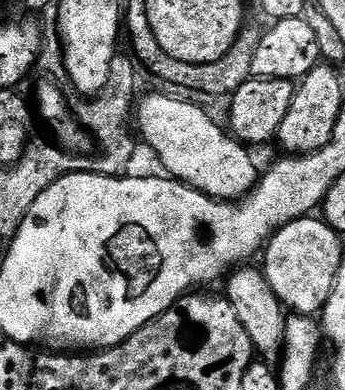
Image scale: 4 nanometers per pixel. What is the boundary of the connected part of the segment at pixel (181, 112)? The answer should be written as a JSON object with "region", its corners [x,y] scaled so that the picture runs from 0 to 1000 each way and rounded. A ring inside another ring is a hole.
{"region":[[[435,244],[423,256],[403,262],[394,274],[394,336],[409,364],[449,387],[452,400],[475,418],[475,431],[493,446],[493,456],[519,469],[542,469],[557,485],[586,490],[606,510],[646,515],[699,515],[733,490],[748,472],[754,436],[736,421],[725,400],[728,379],[710,367],[690,364],[675,344],[661,341],[652,323],[643,326],[586,274],[548,264],[548,251],[501,254],[493,244]]]}

